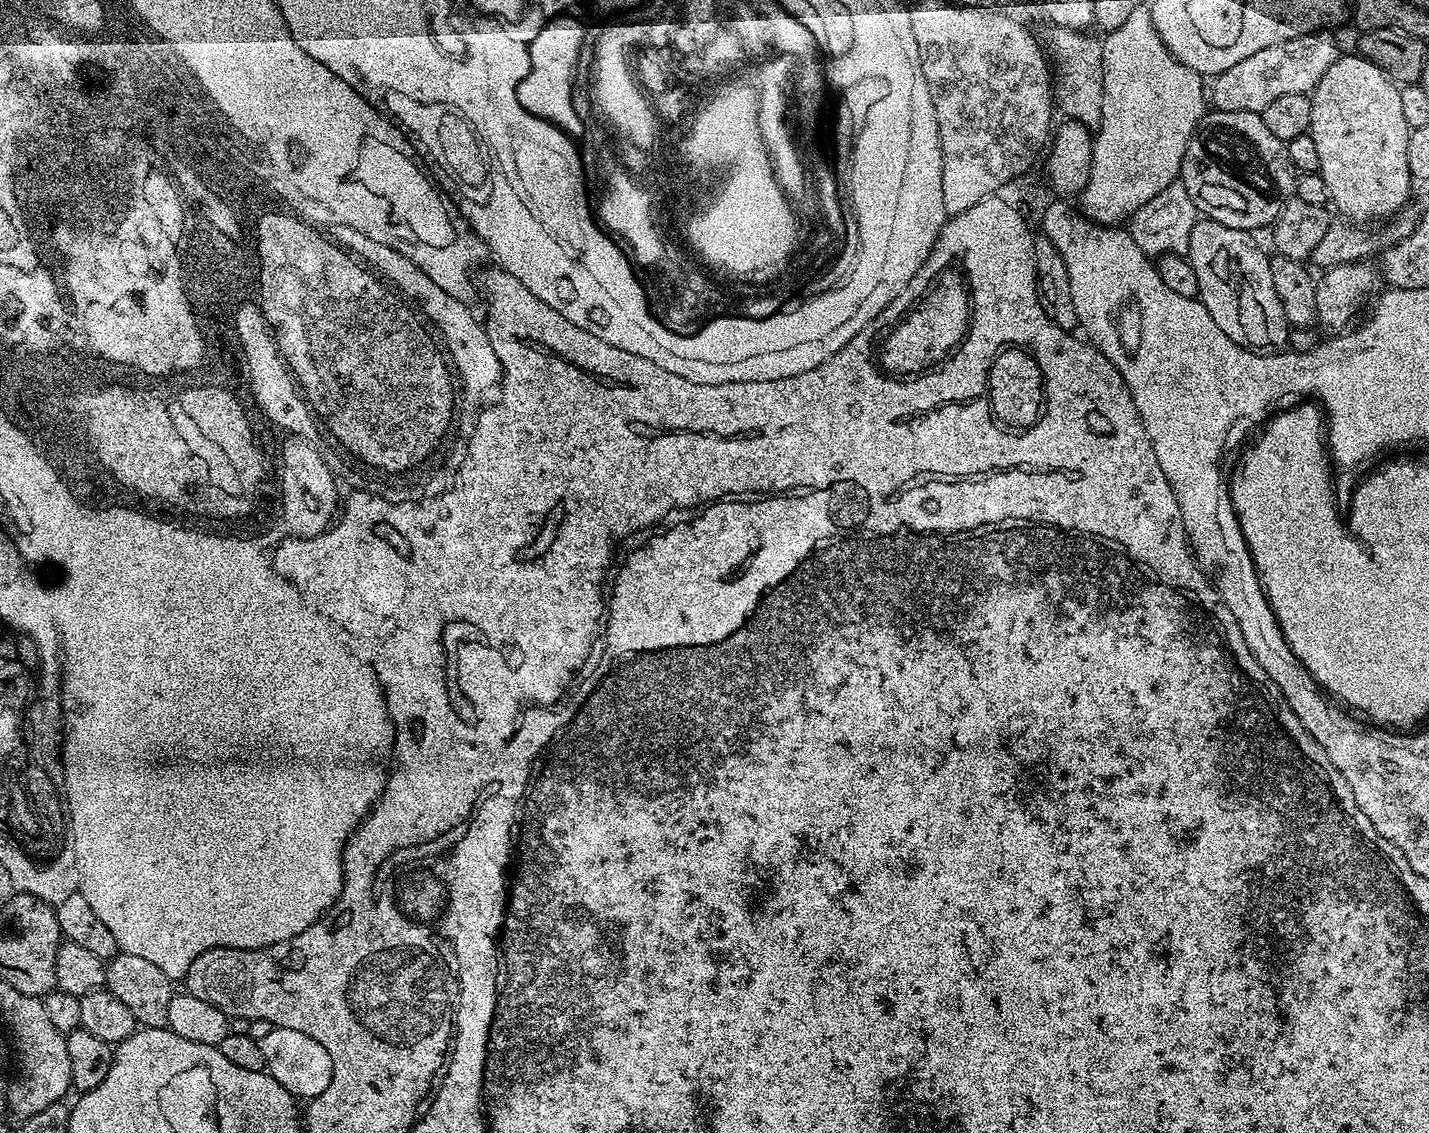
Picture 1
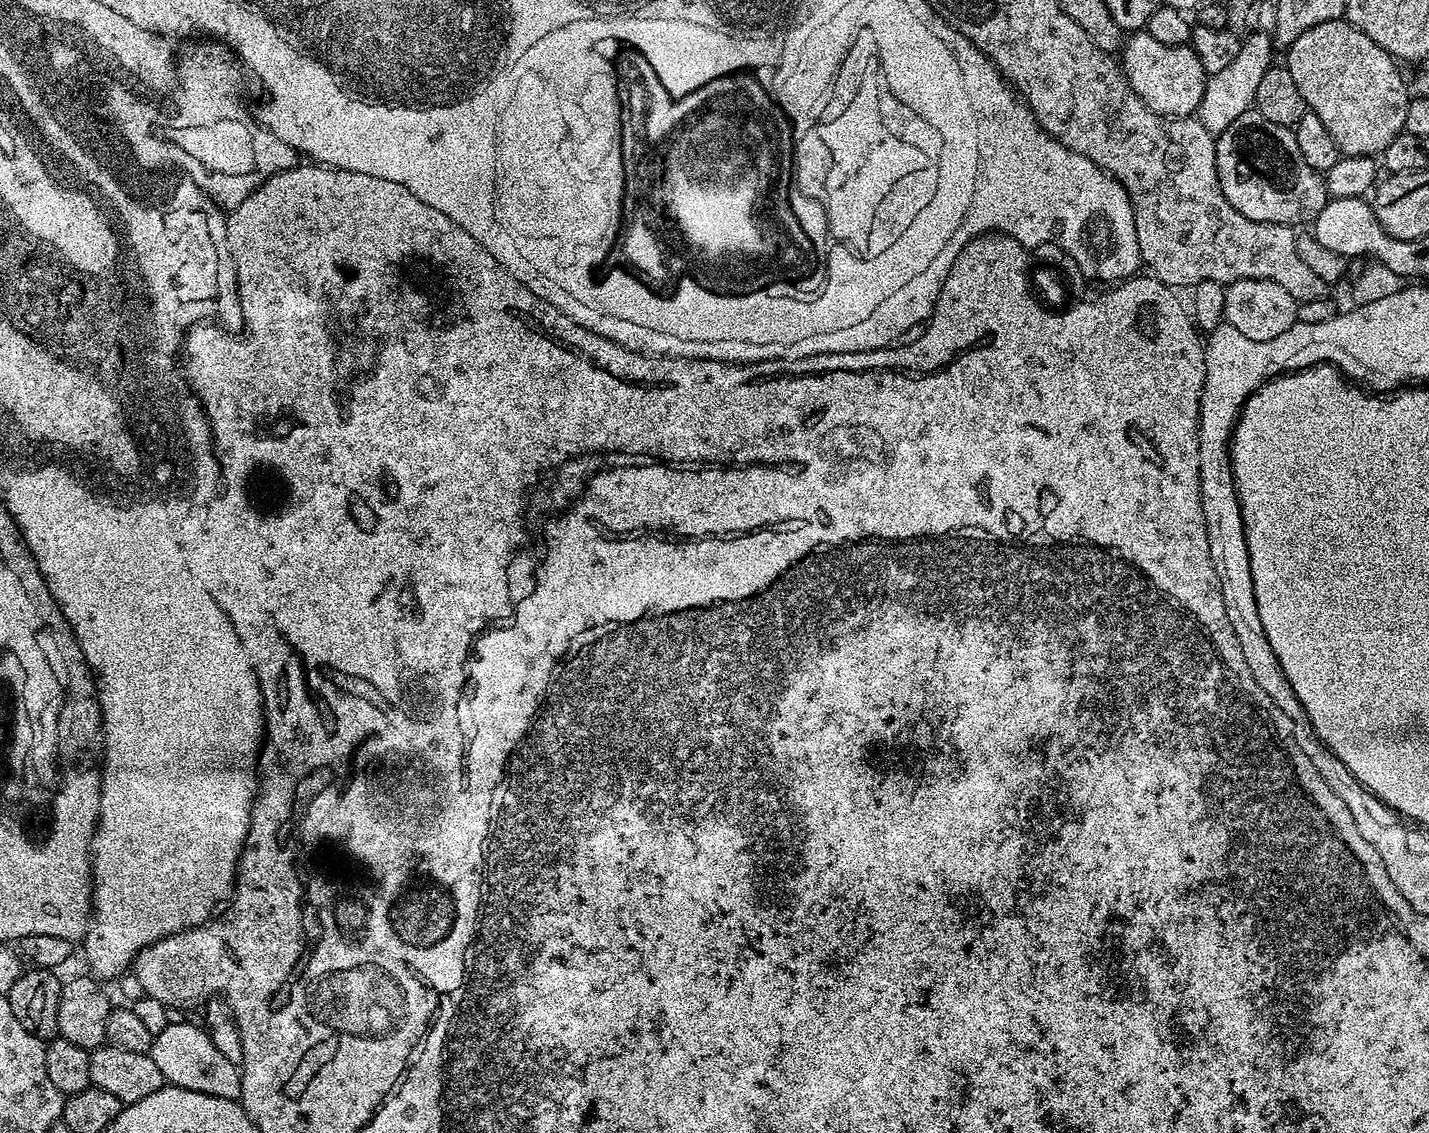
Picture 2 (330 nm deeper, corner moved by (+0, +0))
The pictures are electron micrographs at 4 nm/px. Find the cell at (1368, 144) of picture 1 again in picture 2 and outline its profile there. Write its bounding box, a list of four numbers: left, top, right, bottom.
[1286,19,1410,157]

